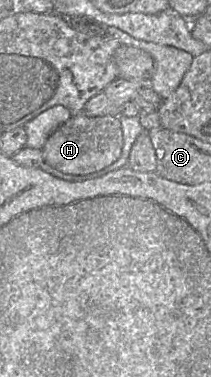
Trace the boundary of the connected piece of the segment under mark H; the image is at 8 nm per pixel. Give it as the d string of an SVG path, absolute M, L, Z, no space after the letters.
M73 114L72 117L57 128L47 139L43 153L44 163L56 170L71 175L86 175L99 171L121 155L123 131L120 115L88 117Z

